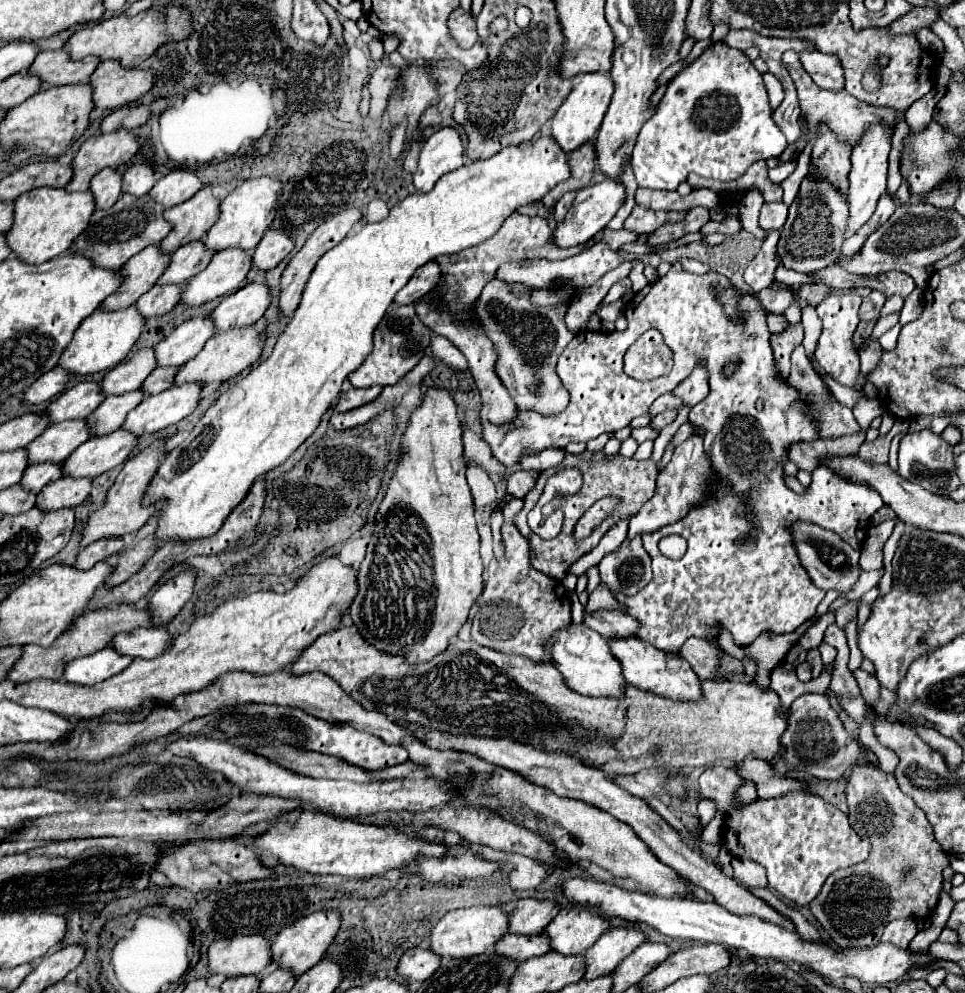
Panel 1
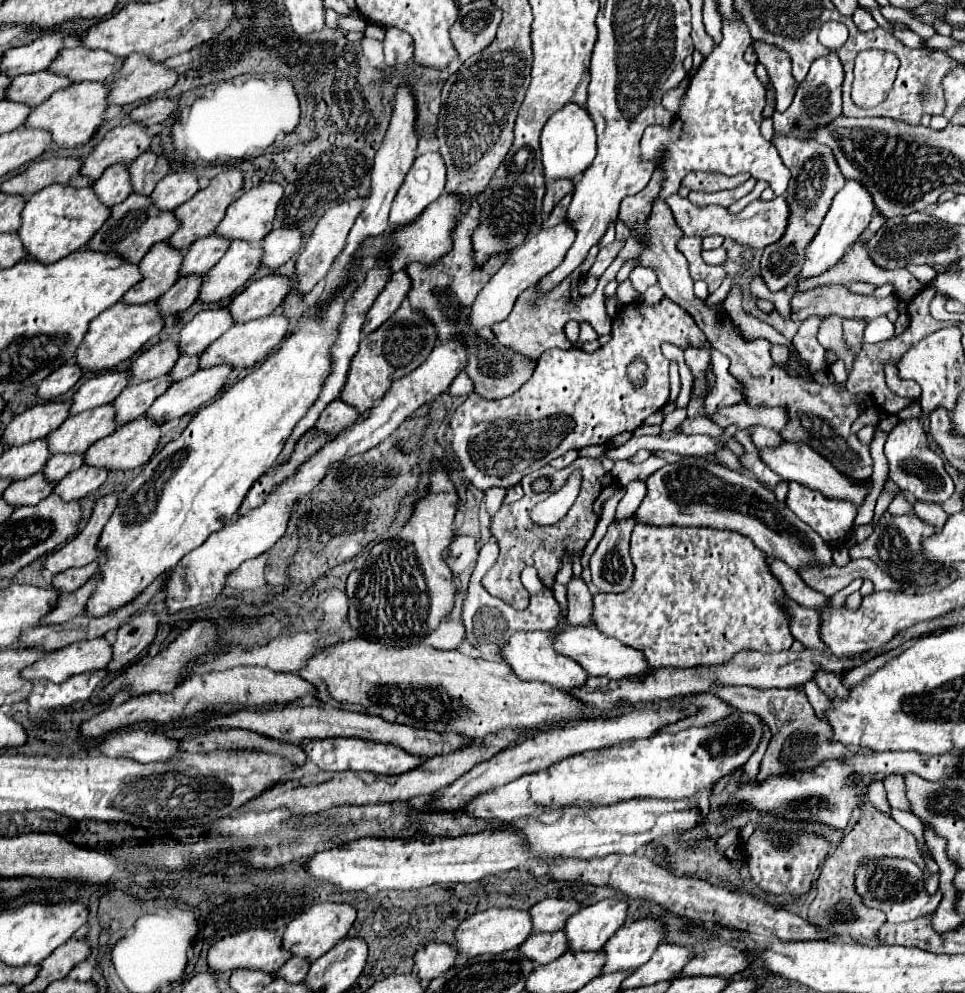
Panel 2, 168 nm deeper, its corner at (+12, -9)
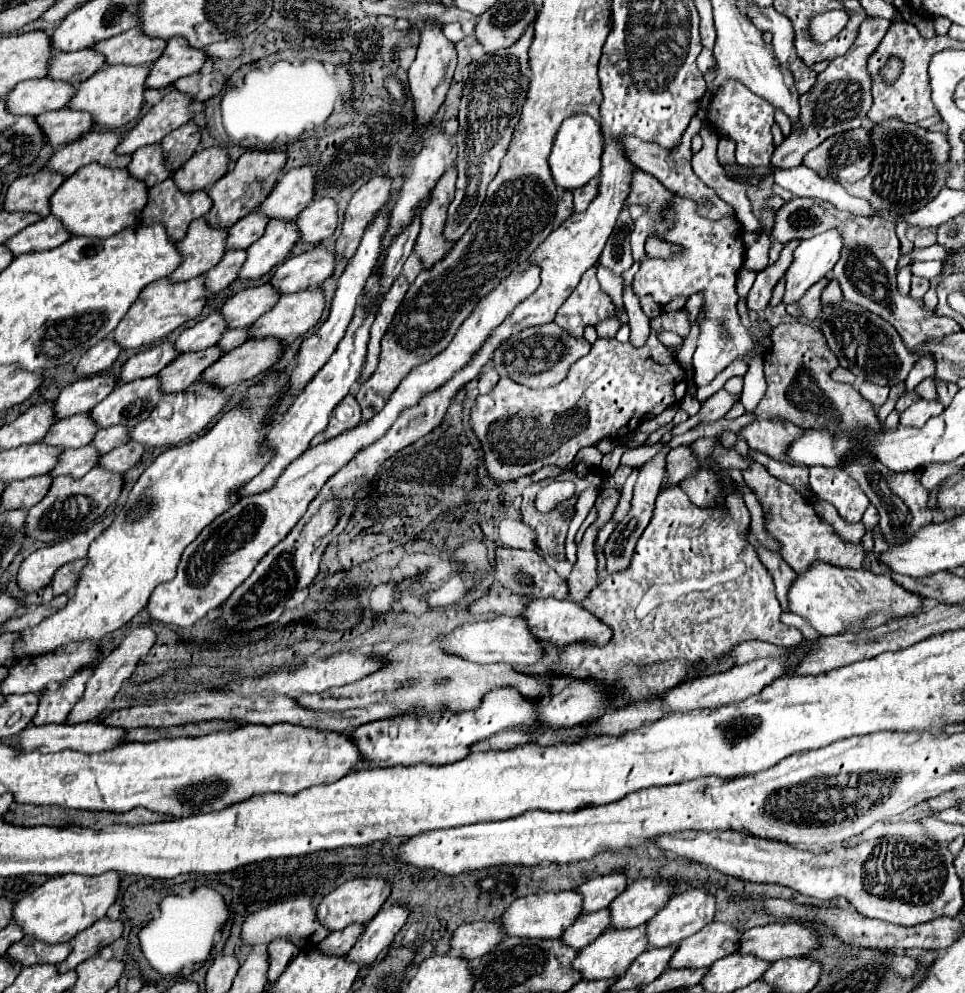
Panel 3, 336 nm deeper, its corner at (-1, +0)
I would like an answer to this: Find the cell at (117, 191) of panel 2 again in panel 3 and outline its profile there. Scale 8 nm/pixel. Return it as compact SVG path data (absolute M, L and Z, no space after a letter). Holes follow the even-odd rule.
M160 145L152 147L140 147L134 155L130 165L126 167L132 177L146 183L148 187L164 181L170 177L170 171L164 167L164 157Z

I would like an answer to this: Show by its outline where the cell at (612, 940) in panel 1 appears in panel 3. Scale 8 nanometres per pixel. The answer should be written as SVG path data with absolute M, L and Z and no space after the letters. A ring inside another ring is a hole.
M690 889L686 893L674 895L664 909L660 909L648 923L646 923L646 939L652 947L668 947L672 943L680 943L682 939L698 933L704 925L712 923L714 919L714 897L710 897L706 891Z

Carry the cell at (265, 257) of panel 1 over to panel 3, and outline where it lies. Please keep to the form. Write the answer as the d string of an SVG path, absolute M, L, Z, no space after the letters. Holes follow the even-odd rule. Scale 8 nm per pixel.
M320 199L312 201L298 217L296 217L296 229L302 243L316 245L322 239L330 237L338 225L338 213L336 203L332 199Z

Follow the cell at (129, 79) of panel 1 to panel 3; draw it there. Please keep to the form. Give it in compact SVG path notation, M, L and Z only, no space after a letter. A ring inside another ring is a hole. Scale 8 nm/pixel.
M172 37L166 43L162 55L152 63L146 77L146 89L162 89L172 85L176 79L192 75L206 63L206 53L202 49L190 49L182 37Z

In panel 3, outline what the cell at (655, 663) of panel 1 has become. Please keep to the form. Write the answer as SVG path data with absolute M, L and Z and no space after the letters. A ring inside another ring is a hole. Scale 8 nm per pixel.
M548 597L540 601L530 601L528 611L526 611L526 621L532 625L532 633L536 637L540 637L542 641L554 643L558 647L566 647L572 643L588 643L588 645L604 647L612 641L612 629L570 599L558 601L558 599Z

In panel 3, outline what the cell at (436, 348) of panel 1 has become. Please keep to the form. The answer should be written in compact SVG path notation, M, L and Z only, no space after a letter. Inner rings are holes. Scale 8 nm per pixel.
M486 365L484 371L482 371L480 377L478 377L478 389L480 389L480 393L488 393L498 379L500 379L498 373L494 373L494 369L492 369L490 365Z

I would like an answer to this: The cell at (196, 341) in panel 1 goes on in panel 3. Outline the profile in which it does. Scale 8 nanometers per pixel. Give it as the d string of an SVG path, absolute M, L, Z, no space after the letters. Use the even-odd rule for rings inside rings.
M270 285L252 287L226 299L218 313L226 321L226 329L244 329L252 325L262 313L272 309L274 301L278 301L278 295L274 289L270 289Z

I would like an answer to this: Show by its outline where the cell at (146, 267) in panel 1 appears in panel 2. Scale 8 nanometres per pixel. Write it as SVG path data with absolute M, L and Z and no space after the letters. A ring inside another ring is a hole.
M169 242L155 244L139 262L143 280L123 296L123 302L145 304L157 300L181 278L181 262L181 250L169 246Z

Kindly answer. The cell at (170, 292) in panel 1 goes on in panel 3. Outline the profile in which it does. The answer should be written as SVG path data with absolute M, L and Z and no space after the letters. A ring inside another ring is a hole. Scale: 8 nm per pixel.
M242 249L226 251L222 255L222 259L204 275L206 277L206 281L204 281L206 293L214 295L214 293L226 289L238 277L238 269L242 267L242 261L244 261L244 251Z

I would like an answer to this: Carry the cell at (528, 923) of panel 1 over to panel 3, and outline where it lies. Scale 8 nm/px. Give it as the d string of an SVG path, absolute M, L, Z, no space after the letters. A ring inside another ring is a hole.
M606 875L606 877L596 877L592 881L586 881L584 885L578 887L578 893L582 895L582 913L604 909L626 885L628 883L624 875Z

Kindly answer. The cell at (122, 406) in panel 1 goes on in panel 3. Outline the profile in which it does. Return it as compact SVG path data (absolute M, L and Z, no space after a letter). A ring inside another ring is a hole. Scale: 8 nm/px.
M216 345L210 347L210 349L204 349L204 351L178 355L178 359L174 359L170 365L166 365L156 375L158 381L160 381L160 391L162 393L178 393L178 391L184 391L220 355L222 355L222 351Z

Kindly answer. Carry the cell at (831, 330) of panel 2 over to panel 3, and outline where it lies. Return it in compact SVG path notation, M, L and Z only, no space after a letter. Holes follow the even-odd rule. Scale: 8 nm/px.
M836 279L830 281L830 285L822 291L822 303L824 305L838 305L842 303L844 297L842 297L842 291L840 291L840 285L836 283Z

